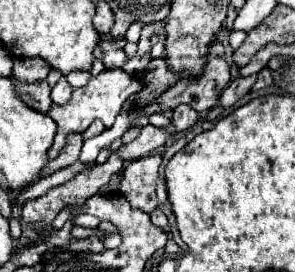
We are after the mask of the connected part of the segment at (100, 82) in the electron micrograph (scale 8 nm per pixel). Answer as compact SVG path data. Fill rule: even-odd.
M105 69L101 71L97 77L91 77L89 83L85 87L79 87L79 89L73 89L73 95L69 99L69 103L65 105L53 105L49 109L49 117L57 123L57 133L55 133L55 141L49 149L49 161L53 161L61 149L65 147L67 143L67 137L71 133L83 133L95 119L101 119L105 123L105 127L109 129L115 121L115 117L119 115L123 103L141 89L141 81L135 77L135 75L129 75L125 73L123 69Z

